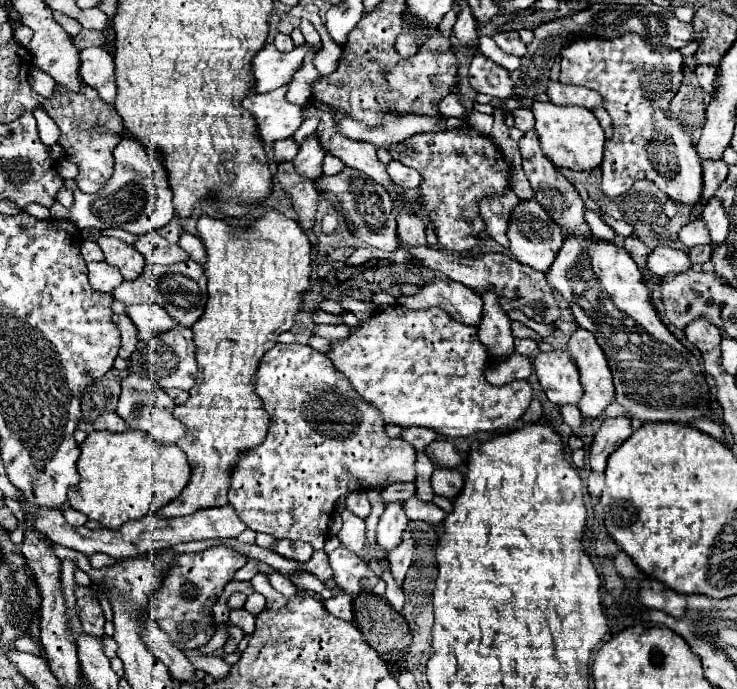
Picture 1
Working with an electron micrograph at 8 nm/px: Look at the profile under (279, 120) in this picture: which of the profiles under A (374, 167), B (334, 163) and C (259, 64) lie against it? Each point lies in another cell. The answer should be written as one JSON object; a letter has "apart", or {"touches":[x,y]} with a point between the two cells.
{"A":{"touches":[301,113]},"B":"apart","C":{"touches":[269,91]}}

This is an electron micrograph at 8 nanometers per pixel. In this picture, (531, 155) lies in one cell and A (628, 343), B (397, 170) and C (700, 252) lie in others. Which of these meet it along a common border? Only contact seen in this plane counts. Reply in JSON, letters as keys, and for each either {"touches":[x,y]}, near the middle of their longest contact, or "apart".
{"A":{"touches":[582,238]},"B":"apart","C":"apart"}

